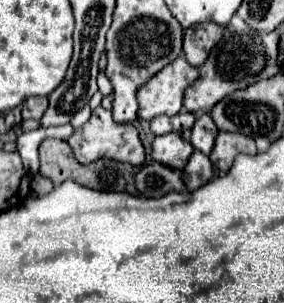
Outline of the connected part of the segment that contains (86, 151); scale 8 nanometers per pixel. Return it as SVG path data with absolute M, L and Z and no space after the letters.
M96 107L92 111L92 117L88 119L88 123L74 131L74 135L68 139L68 145L72 147L72 151L80 163L92 163L98 159L114 159L114 161L130 163L130 165L142 165L144 163L144 145L138 137L136 127L132 123L130 125L118 125L112 119L112 113L106 111L104 107Z

